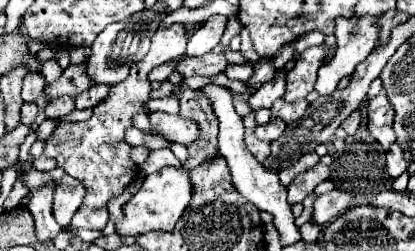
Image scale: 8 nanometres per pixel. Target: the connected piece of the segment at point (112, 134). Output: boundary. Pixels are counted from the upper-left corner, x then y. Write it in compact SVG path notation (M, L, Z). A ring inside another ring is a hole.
M172 25L172 27L160 27L154 35L152 35L152 45L150 51L132 65L130 75L110 87L110 93L106 97L106 101L102 101L92 117L88 121L80 121L76 125L72 125L72 121L56 121L56 129L52 131L52 135L46 139L46 147L44 147L44 155L56 161L56 167L64 169L66 175L76 177L84 187L86 187L86 197L84 203L80 205L80 209L74 213L72 219L72 227L84 227L84 229L104 229L104 225L108 223L108 209L106 203L120 195L126 185L130 181L134 181L134 177L138 175L138 167L136 163L130 159L130 145L124 139L124 133L128 127L132 127L132 117L136 113L146 113L146 103L150 101L150 81L148 81L148 73L182 55L186 51L186 29L184 25Z

